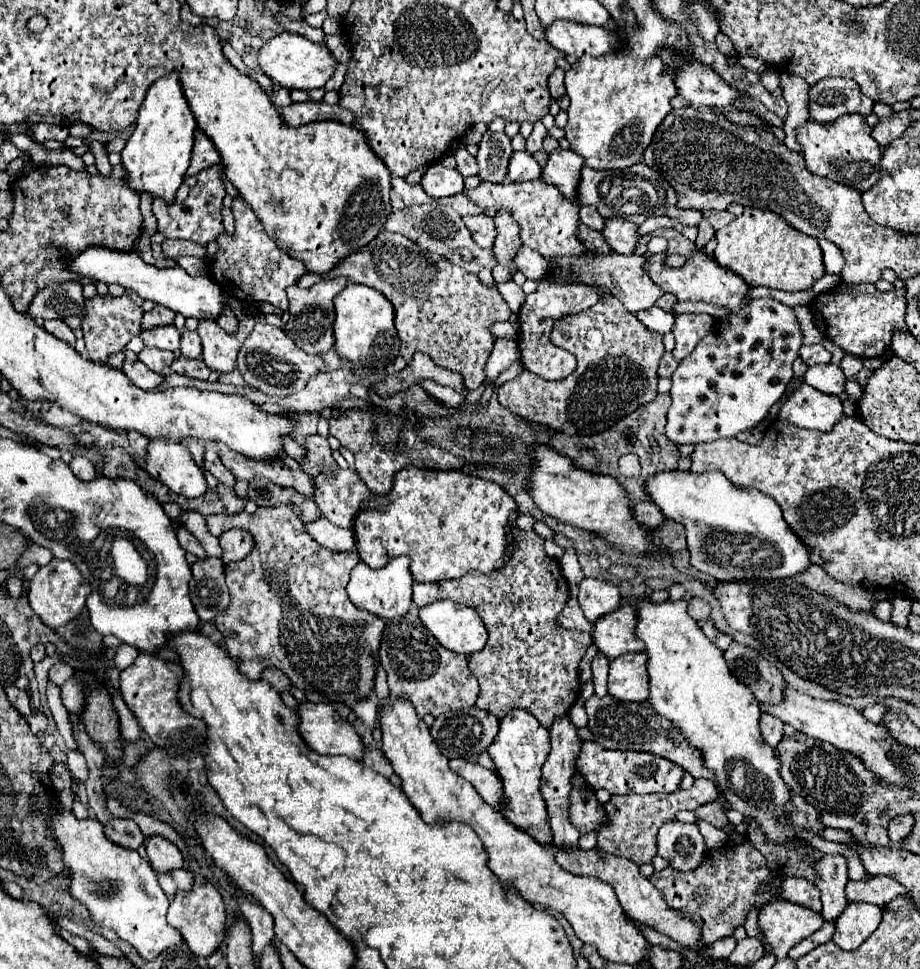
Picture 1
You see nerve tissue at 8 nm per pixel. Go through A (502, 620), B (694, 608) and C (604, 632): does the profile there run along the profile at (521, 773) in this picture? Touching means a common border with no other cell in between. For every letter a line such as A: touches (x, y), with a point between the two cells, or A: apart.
A: touches (527, 711)
B: apart
C: apart

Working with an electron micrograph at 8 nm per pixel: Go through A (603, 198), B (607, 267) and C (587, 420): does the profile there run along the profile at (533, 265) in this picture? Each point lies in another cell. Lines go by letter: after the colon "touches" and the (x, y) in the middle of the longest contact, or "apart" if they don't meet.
A: apart
B: touches (549, 267)
C: apart

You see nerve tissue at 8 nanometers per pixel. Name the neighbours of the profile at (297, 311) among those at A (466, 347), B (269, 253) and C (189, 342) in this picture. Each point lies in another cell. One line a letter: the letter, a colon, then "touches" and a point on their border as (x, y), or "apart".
A: touches (323, 280)
B: touches (286, 294)
C: apart

